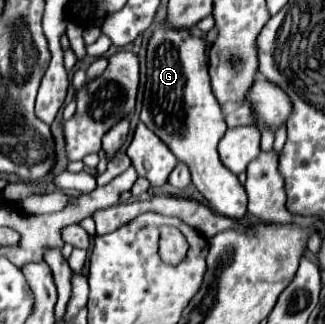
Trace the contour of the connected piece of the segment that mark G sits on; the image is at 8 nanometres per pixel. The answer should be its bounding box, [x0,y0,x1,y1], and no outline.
[140,19,248,219]

